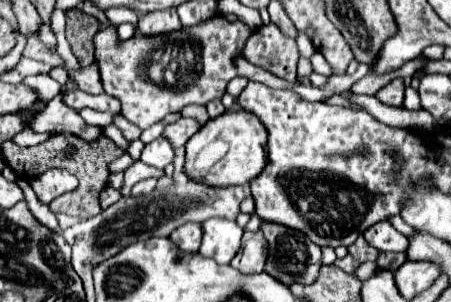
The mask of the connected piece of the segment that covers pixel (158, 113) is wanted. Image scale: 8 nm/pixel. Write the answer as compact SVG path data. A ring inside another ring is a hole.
M214 16L192 28L182 28L180 32L162 34L160 38L144 38L142 34L138 34L126 42L118 40L114 28L102 28L96 34L96 60L100 66L104 90L120 100L120 114L128 122L146 130L152 124L160 122L166 114L180 112L188 104L206 104L214 98L222 98L226 84L236 76L244 76L252 82L260 82L270 88L298 86L296 82L290 84L280 78L272 78L272 74L264 74L264 70L256 70L256 66L240 58L240 50L250 32L252 30L244 22L226 22L222 16ZM168 46L168 82L152 82L146 76L146 68L152 68L152 56L158 50L166 50Z

